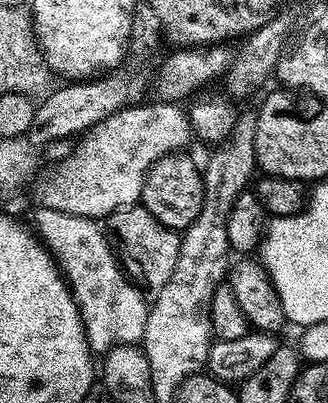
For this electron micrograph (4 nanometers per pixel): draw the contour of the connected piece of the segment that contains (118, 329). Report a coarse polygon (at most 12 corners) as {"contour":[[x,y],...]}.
{"contour":[[37,209],[93,354],[143,342],[150,301],[105,226]]}

